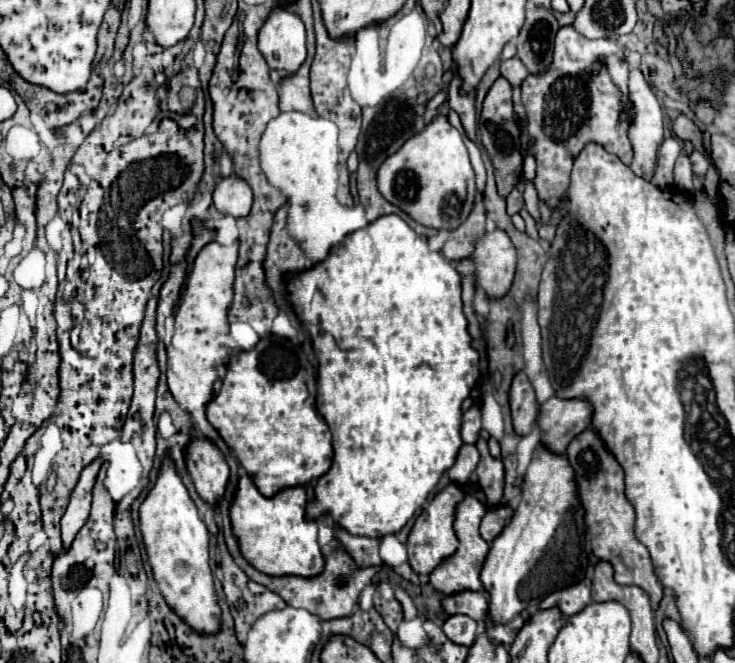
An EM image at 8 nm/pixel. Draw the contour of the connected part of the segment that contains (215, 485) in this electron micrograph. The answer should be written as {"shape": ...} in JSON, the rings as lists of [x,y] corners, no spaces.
{"shape":[[[193,436],[193,442],[189,442],[189,450],[185,450],[185,464],[187,464],[187,472],[199,492],[199,496],[209,502],[215,504],[221,500],[227,480],[229,480],[229,466],[225,462],[225,456],[221,454],[221,450],[209,442],[209,438],[201,438],[201,436]]]}

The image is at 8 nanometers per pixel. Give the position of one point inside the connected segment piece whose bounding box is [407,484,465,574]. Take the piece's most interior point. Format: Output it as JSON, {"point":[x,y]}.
{"point":[432,539]}

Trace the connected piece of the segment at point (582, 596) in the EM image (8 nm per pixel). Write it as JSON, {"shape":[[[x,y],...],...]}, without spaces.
{"shape":[[[583,578],[577,582],[577,586],[569,586],[569,590],[557,590],[557,594],[549,594],[549,598],[541,602],[541,608],[559,606],[565,616],[573,616],[587,604],[591,604],[591,580]]]}

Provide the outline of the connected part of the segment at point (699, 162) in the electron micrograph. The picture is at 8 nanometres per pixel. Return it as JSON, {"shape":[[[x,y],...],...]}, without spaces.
{"shape":[[[693,150],[693,154],[689,156],[689,160],[691,160],[691,164],[693,164],[693,172],[695,172],[699,178],[703,178],[703,174],[705,174],[707,168],[709,168],[707,158],[705,158],[699,150]]]}

